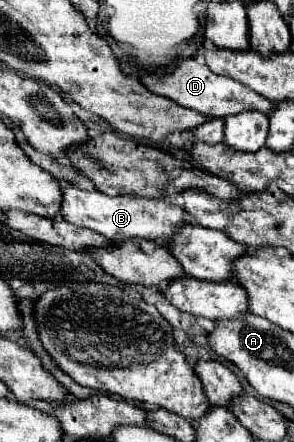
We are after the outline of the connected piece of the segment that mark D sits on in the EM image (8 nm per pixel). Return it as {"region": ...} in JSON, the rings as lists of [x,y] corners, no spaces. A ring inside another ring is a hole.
{"region":[[[191,57],[191,59],[181,61],[167,75],[145,73],[141,81],[155,95],[167,97],[167,99],[179,103],[181,107],[205,113],[209,117],[229,117],[229,115],[237,115],[241,111],[259,111],[259,113],[271,115],[277,107],[273,101],[257,95],[255,91],[249,91],[249,87],[245,87],[245,85],[241,85],[241,83],[229,79],[229,77],[221,77],[221,75],[213,73],[205,63],[201,63],[201,57]]]}

